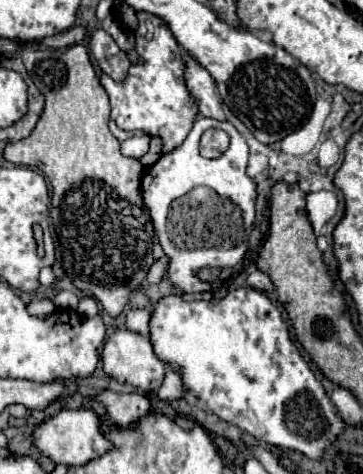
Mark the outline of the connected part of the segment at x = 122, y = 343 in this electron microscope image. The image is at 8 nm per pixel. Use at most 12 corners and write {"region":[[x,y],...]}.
{"region":[[128,328],[104,342],[104,372],[156,392],[166,364]]}

